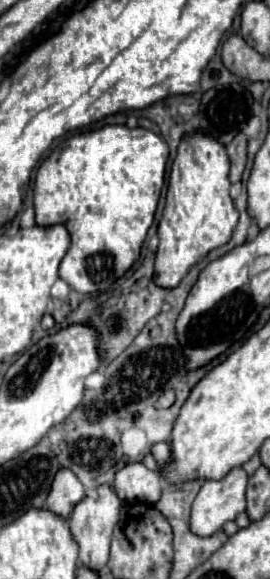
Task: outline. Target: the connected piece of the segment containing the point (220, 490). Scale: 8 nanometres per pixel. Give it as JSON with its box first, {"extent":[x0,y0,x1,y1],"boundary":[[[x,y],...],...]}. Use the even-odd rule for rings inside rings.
{"extent":[191,468,247,536],"boundary":[[[233,468],[223,480],[205,480],[191,508],[191,530],[197,536],[211,536],[227,520],[235,520],[245,510],[247,480],[243,468]]]}

